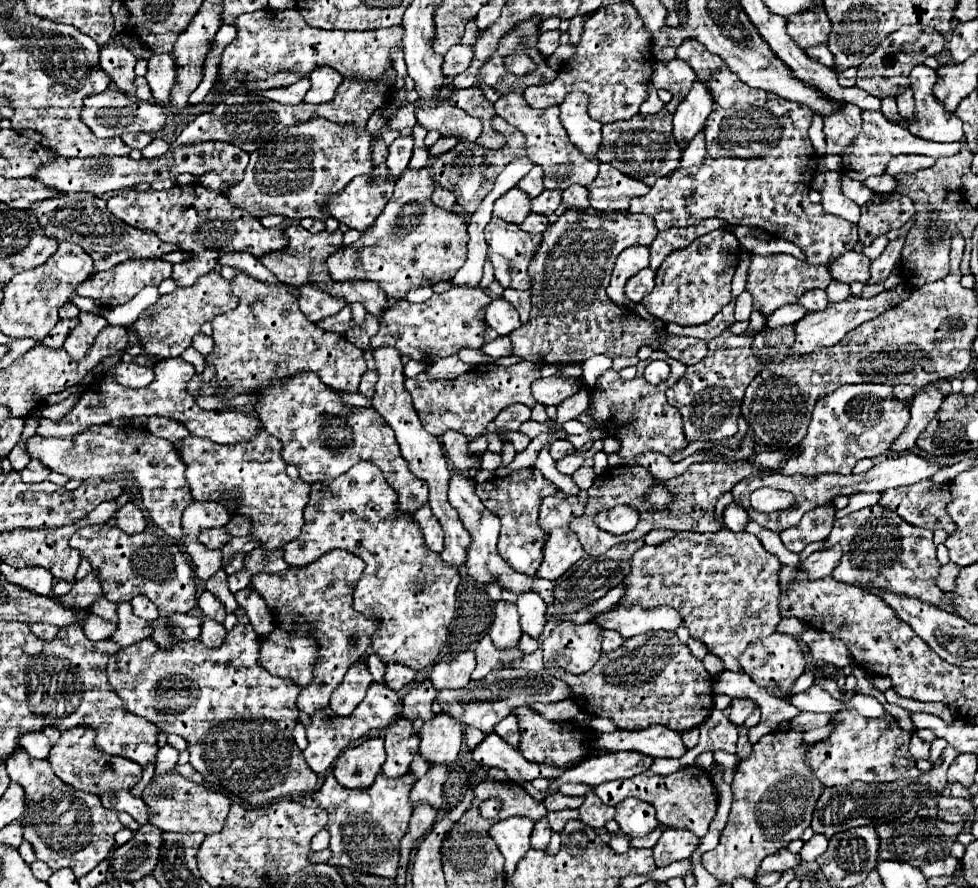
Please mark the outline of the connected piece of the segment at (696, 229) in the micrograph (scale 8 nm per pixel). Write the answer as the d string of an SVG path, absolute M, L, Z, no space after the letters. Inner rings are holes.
M709 218L707 222L701 222L697 226L689 226L689 228L669 228L665 232L659 232L657 238L651 244L651 268L657 270L661 266L661 262L677 248L685 248L687 244L691 244L695 238L715 230L715 228L725 228L727 224L723 220L717 218Z

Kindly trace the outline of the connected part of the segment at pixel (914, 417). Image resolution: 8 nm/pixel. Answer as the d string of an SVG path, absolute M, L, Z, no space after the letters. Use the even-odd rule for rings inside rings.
M927 384L913 400L911 404L911 422L907 424L903 436L899 436L899 440L891 446L893 452L903 452L903 450L911 450L915 446L915 440L919 436L919 432L923 432L923 428L933 420L933 416L937 414L939 406L941 406L943 398L941 392L937 392L937 386Z

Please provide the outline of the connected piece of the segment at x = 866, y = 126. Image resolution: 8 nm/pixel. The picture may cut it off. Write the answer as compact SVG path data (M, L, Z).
M865 110L861 116L863 116L863 130L861 130L861 134L841 154L841 158L843 158L843 174L851 176L853 180L861 182L861 180L865 180L865 178L869 178L873 174L883 174L883 170L885 170L887 162L891 160L891 156L899 156L899 154L927 154L931 158L941 158L941 156L957 154L961 150L959 142L941 144L941 142L921 140L921 138L913 136L901 124L889 122L881 112Z

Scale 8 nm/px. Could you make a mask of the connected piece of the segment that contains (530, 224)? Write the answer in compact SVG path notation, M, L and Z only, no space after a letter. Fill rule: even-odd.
M531 212L531 214L525 218L525 222L521 224L521 228L523 228L525 232L531 232L531 234L545 232L547 226L549 226L547 216L543 216L543 214L533 214L533 212Z

